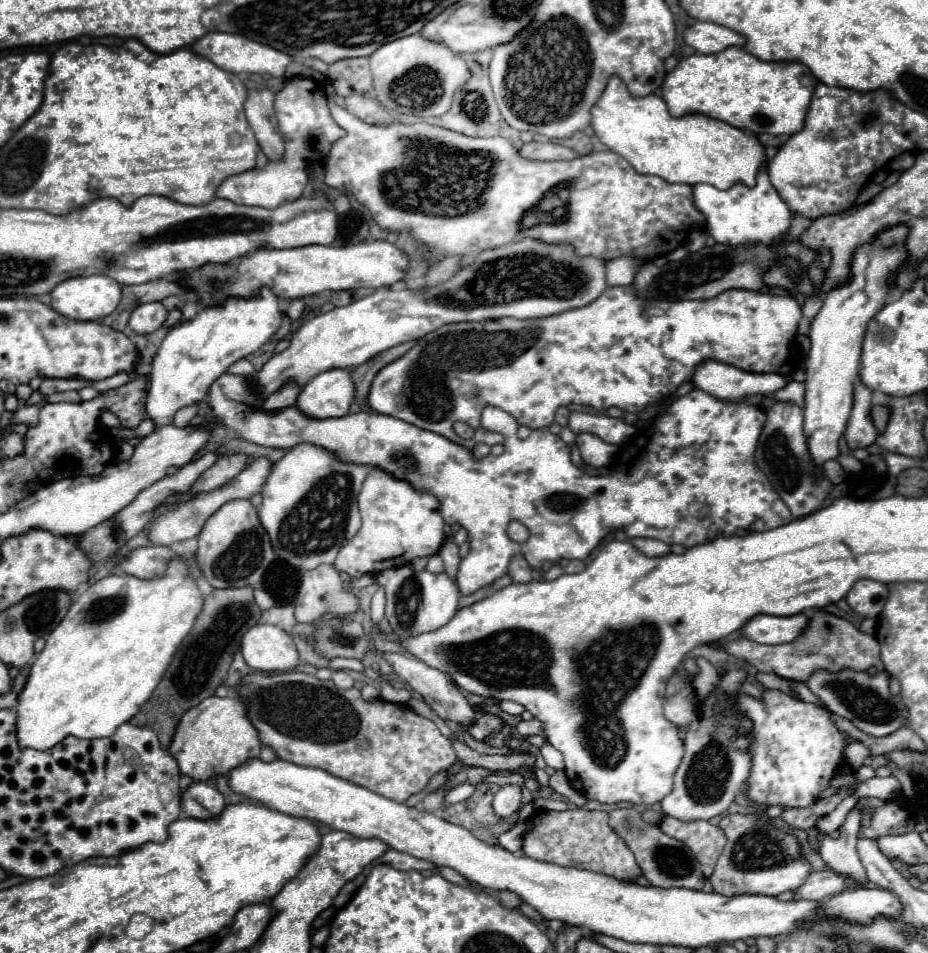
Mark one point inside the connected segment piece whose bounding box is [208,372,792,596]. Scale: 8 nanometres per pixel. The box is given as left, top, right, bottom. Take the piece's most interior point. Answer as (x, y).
(688, 480)

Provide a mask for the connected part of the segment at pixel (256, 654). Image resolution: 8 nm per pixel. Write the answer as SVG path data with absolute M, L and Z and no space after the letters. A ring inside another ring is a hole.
M270 624L252 626L244 634L242 654L246 664L258 672L290 672L300 664L292 636Z

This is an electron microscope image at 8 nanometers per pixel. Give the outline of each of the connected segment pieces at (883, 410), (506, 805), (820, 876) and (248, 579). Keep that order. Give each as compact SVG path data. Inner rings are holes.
M872 406L872 412L870 412L870 416L872 416L872 422L874 422L874 426L876 426L876 430L882 434L884 430L886 430L886 424L888 424L888 406Z
M504 786L494 796L492 808L500 818L508 818L520 808L520 804L520 786Z
M812 872L806 882L794 890L792 900L824 900L844 890L844 876L836 872Z
M232 500L224 504L206 520L202 532L198 534L196 564L212 588L258 586L272 560L274 552L268 534L260 528L256 508L248 500Z

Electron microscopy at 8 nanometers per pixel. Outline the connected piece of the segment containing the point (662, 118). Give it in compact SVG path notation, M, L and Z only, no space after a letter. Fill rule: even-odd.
M616 76L608 82L600 100L592 106L592 128L596 136L612 150L624 156L638 174L660 176L666 182L712 184L720 190L736 182L752 188L758 172L766 164L766 148L754 134L746 134L726 122L704 114L674 118L668 114L664 100L656 94L634 98Z

